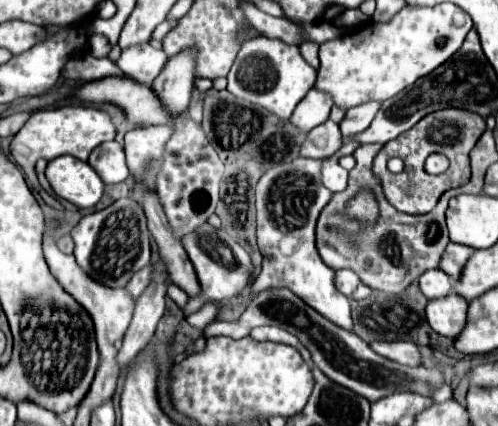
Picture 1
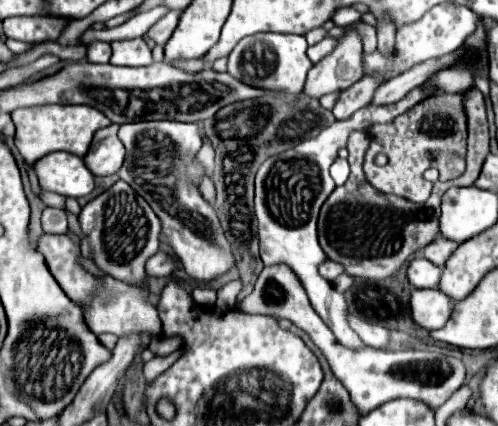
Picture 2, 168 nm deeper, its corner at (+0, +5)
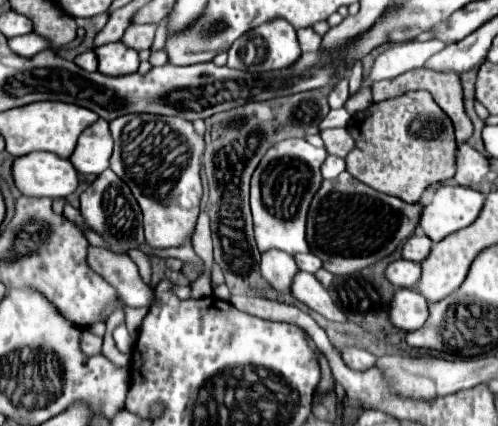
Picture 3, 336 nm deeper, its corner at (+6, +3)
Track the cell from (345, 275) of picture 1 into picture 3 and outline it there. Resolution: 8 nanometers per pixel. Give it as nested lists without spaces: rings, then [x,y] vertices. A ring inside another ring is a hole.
[[[294,254],[294,260],[296,260],[296,264],[298,264],[298,268],[300,270],[306,270],[306,272],[316,272],[318,268],[322,268],[322,262],[314,256],[314,254]]]

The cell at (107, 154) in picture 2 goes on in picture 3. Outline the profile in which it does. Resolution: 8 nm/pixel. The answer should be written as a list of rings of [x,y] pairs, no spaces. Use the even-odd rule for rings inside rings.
[[[98,118],[80,134],[70,162],[80,174],[100,174],[108,168],[112,146],[114,142],[108,130],[108,122],[104,118]]]

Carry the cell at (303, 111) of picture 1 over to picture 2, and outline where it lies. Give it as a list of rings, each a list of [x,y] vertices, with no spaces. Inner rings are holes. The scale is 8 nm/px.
[[[346,32],[338,40],[334,52],[328,54],[328,58],[320,60],[320,64],[314,64],[314,68],[308,72],[302,92],[308,98],[318,100],[324,94],[346,90],[360,78],[362,78],[362,42],[356,32]]]

